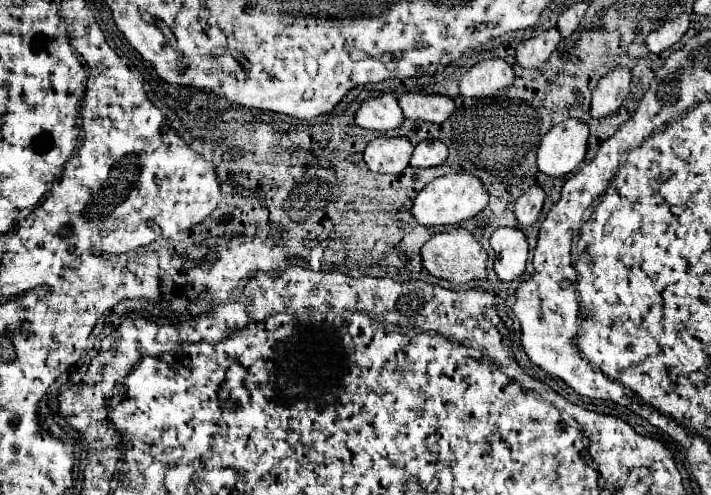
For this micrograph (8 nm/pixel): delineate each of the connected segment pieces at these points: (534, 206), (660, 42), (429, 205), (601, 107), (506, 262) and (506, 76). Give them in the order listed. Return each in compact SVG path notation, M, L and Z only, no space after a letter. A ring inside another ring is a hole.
M532 186L526 190L514 204L514 216L520 222L522 228L532 226L534 222L540 220L542 212L542 202L544 202L544 190L540 186Z
M682 14L680 18L670 20L664 26L660 26L658 30L650 32L648 38L646 38L648 50L652 54L660 54L662 50L668 50L676 42L680 42L680 38L688 32L688 22L690 22L690 18L686 14Z
M448 174L432 180L426 184L420 194L414 198L412 204L412 216L420 226L432 228L432 226L454 226L462 220L474 218L480 210L484 210L488 204L488 192L484 190L482 182L476 176L470 174Z
M614 68L602 80L592 92L592 118L604 118L608 114L618 112L622 102L628 96L628 84L630 84L630 70L628 68Z
M498 228L490 238L496 252L494 272L502 282L512 282L526 272L528 242L520 228Z
M484 60L462 76L460 94L466 98L492 98L512 84L514 70L506 60Z

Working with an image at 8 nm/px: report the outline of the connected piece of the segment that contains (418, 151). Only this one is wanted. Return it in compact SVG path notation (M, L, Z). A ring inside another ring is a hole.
M424 140L414 148L410 166L414 168L432 168L444 164L448 158L448 148L440 140Z

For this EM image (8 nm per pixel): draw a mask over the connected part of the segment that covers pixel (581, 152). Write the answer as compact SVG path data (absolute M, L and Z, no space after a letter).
M566 120L542 138L538 146L538 170L550 178L560 178L578 168L586 156L588 126L580 120Z

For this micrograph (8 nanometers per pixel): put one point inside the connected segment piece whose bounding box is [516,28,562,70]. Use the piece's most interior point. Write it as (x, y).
(531, 54)

